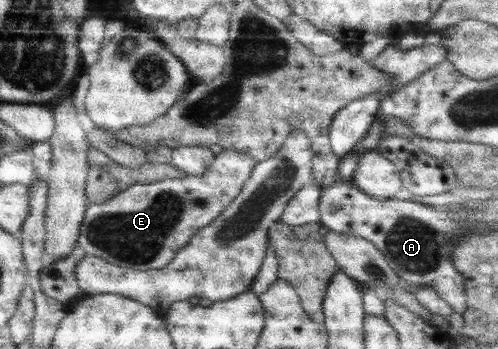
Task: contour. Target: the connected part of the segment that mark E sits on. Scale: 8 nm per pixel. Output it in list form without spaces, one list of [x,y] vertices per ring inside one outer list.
[[[224,150],[199,176],[132,184],[104,203],[89,203],[80,226],[78,246],[85,255],[103,258],[135,272],[167,266],[177,251],[200,228],[213,222],[243,190],[255,165],[247,154]]]

